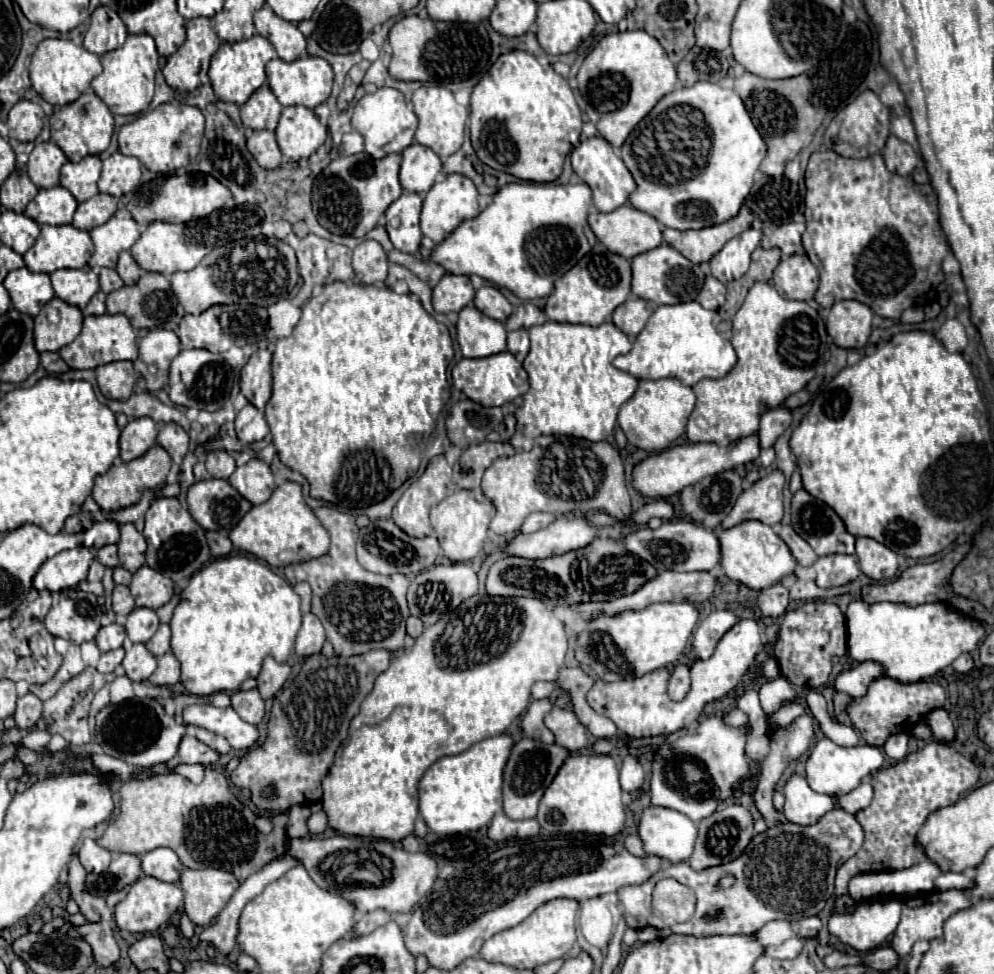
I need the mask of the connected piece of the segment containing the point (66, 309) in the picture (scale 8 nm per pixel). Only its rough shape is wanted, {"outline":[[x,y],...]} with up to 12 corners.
{"outline":[[60,298],[50,306],[60,320],[46,310],[34,318],[38,352],[58,352],[82,330],[82,312]]}

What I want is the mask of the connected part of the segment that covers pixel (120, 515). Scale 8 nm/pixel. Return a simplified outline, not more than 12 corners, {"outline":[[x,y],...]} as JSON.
{"outline":[[158,490],[144,492],[138,504],[112,514],[120,524],[130,522],[142,532],[144,514]]}

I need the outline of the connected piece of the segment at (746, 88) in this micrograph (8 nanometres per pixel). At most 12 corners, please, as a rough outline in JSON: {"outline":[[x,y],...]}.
{"outline":[[806,74],[734,80],[780,176],[822,124]]}

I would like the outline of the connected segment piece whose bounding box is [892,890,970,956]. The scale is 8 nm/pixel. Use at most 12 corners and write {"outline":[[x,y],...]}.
{"outline":[[958,890],[926,892],[902,904],[892,948],[942,936],[942,924],[970,904]]}

